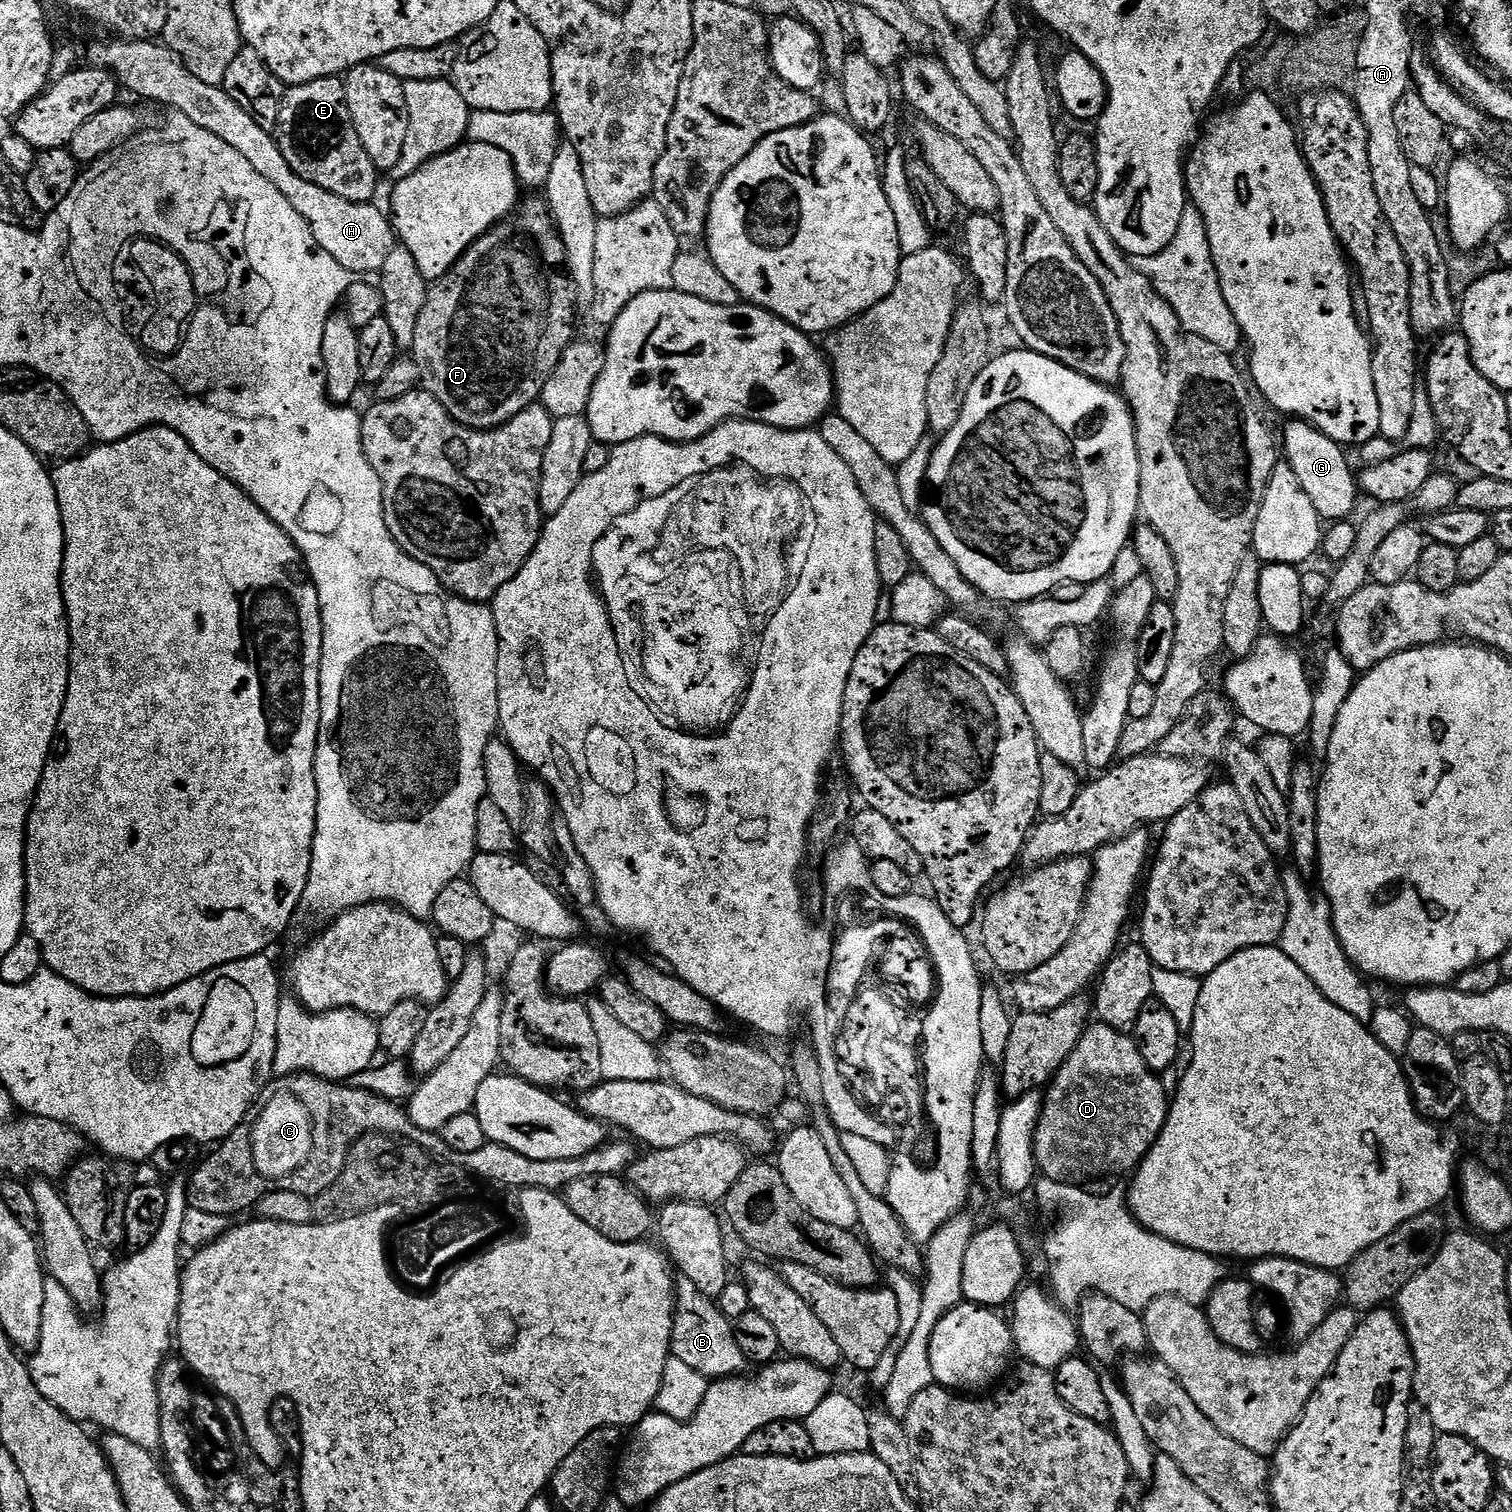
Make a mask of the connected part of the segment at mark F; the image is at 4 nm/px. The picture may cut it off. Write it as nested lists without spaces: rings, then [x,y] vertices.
[[[543,199],[526,200],[518,208],[521,216],[514,214],[507,220],[500,221],[486,235],[479,236],[467,248],[458,263],[444,277],[429,287],[426,304],[422,309],[422,314],[418,317],[417,333],[414,335],[414,344],[410,352],[420,371],[420,383],[423,391],[429,392],[434,398],[438,398],[438,402],[442,402],[442,406],[446,406],[449,414],[459,424],[467,428],[501,428],[507,420],[512,420],[518,414],[522,414],[522,410],[526,410],[531,404],[537,403],[540,399],[540,392],[546,386],[550,374],[554,374],[564,352],[574,343],[572,327],[576,324],[578,293],[575,284],[572,283],[571,275],[566,271],[568,259],[566,258],[564,242],[560,237],[560,229],[556,227],[556,221]]]

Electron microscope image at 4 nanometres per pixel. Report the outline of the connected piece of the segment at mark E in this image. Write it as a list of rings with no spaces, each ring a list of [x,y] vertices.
[[[340,76],[318,78],[314,82],[291,85],[284,93],[282,114],[274,133],[286,162],[306,182],[338,194],[350,202],[367,204],[375,201],[378,169],[366,154],[358,130],[350,118],[344,80]]]

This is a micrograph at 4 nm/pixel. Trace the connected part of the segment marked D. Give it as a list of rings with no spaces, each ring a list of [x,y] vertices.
[[[1099,1022],[1089,1026],[1082,1034],[1078,1046],[1074,1046],[1070,1058],[1066,1058],[1066,1062],[1056,1072],[1056,1076],[1052,1079],[1051,1084],[1047,1085],[1046,1091],[1043,1093],[1040,1106],[1040,1121],[1034,1136],[1034,1154],[1036,1155],[1036,1166],[1039,1175],[1054,1178],[1054,1182],[1084,1186],[1087,1185],[1087,1180],[1096,1180],[1099,1176],[1120,1176],[1123,1172],[1129,1171],[1128,1173],[1131,1173],[1139,1168],[1140,1161],[1152,1149],[1156,1139],[1160,1137],[1160,1131],[1168,1117],[1170,1092],[1169,1089],[1168,1092],[1164,1089],[1164,1084],[1160,1080],[1163,1079],[1157,1073],[1152,1072],[1150,1066],[1146,1066],[1146,1058],[1142,1058],[1139,1043],[1128,1032],[1119,1032],[1118,1029]]]

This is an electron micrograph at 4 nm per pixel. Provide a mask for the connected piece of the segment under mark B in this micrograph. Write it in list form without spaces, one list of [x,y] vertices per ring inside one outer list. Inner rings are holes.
[[[675,1277],[676,1282],[676,1325],[672,1331],[671,1355],[686,1362],[693,1370],[698,1370],[709,1382],[736,1378],[741,1375],[750,1361],[742,1354],[733,1321],[724,1313],[723,1307],[713,1297],[704,1296],[690,1278]]]

